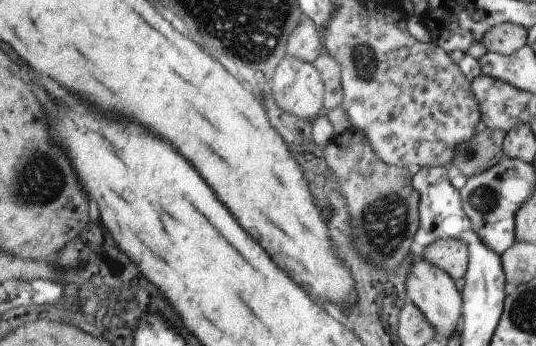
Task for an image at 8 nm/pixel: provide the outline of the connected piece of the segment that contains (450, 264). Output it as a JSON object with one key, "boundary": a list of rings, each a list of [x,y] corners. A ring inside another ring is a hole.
{"boundary":[[[436,239],[431,245],[418,249],[421,258],[440,267],[452,279],[466,276],[470,252],[460,239]]]}

